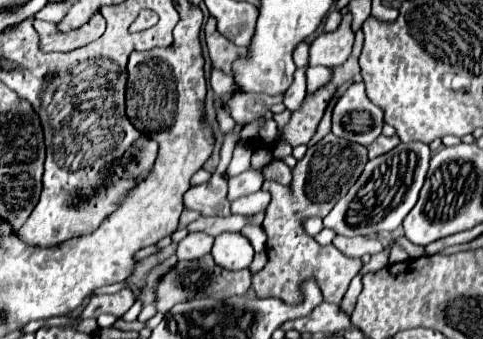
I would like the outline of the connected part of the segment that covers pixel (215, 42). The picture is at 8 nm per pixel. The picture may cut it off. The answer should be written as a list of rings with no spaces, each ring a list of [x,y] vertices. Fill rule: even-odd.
[[[207,19],[205,23],[205,37],[207,37],[207,47],[209,47],[209,55],[213,61],[215,69],[221,69],[223,73],[231,73],[231,63],[243,55],[243,47],[233,45],[229,39],[223,39],[223,35],[219,35],[219,31],[215,29],[215,19]]]

